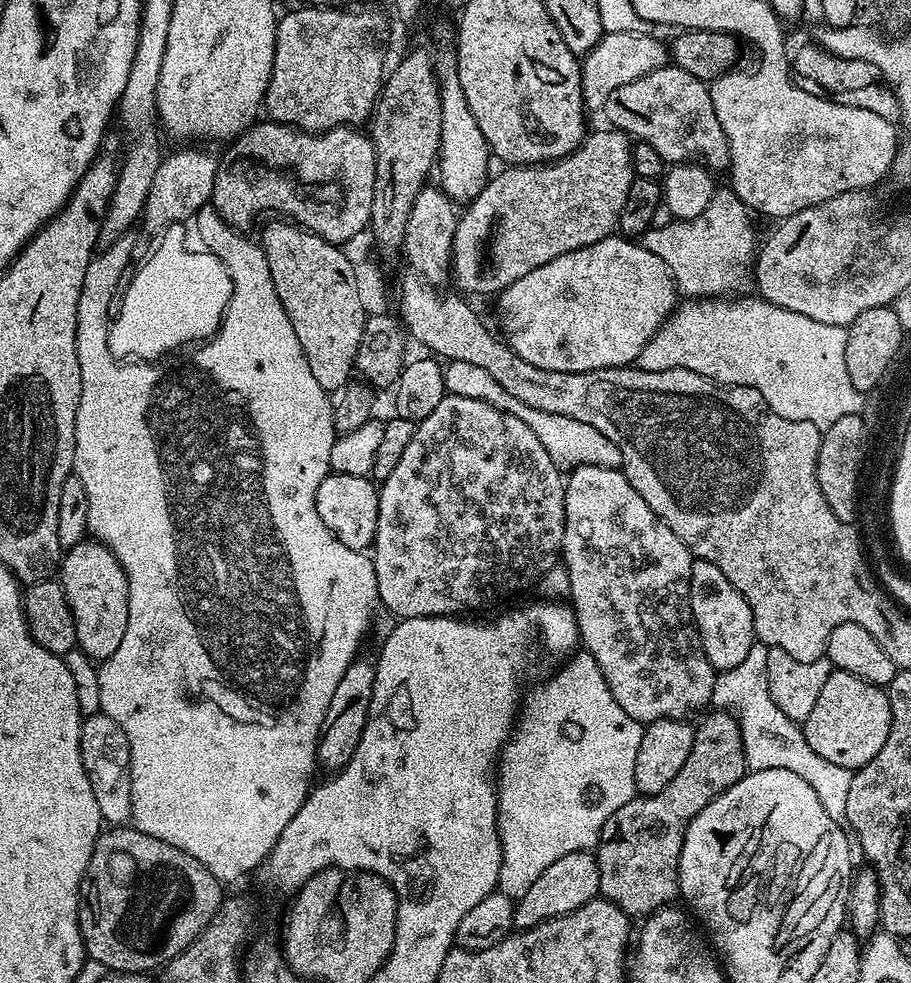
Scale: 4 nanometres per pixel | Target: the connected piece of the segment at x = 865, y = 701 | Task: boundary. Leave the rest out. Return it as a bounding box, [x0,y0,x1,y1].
[802,670,892,770]

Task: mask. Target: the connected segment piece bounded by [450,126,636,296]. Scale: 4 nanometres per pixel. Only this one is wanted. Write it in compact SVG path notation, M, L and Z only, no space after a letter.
M604 126L601 132L589 131L583 144L569 156L546 164L508 166L489 179L488 185L459 213L452 247L451 279L468 292L488 296L509 288L518 278L538 266L546 266L570 250L582 250L602 238L613 235L620 222L622 205L635 180L632 164L632 140L618 128Z

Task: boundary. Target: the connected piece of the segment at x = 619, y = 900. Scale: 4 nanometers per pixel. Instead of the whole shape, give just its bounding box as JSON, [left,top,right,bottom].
[594,710,746,918]

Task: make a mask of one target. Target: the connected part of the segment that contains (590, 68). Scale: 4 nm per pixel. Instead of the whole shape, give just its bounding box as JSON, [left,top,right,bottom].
[580,31,669,109]

